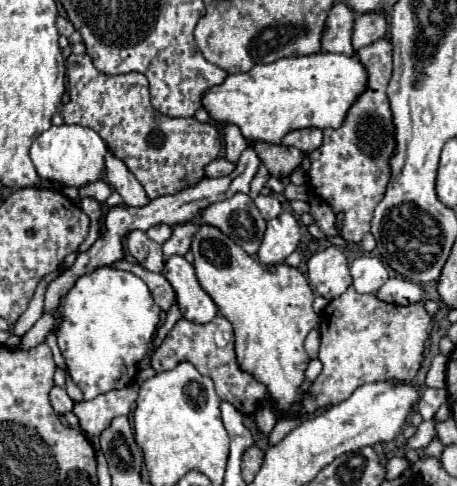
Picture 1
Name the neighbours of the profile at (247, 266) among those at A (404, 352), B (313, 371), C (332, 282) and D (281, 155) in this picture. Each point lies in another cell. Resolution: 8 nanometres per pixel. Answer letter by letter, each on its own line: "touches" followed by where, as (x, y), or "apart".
A: touches (302, 402)
B: touches (304, 378)
C: touches (310, 284)
D: apart

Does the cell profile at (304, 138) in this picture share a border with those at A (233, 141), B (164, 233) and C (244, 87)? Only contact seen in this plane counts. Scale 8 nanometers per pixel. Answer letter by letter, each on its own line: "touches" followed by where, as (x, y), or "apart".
A: apart
B: apart
C: touches (301, 128)

